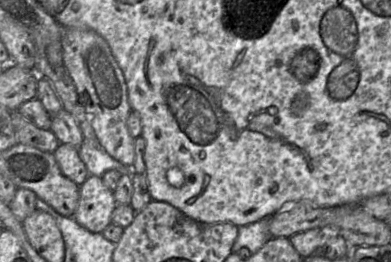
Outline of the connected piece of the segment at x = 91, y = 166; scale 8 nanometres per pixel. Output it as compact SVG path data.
M84 138L80 145L79 155L85 163L90 175L102 177L109 170L117 170L121 175L133 175L136 172L132 166L125 166L113 157L111 157L101 145L94 145L89 139Z

